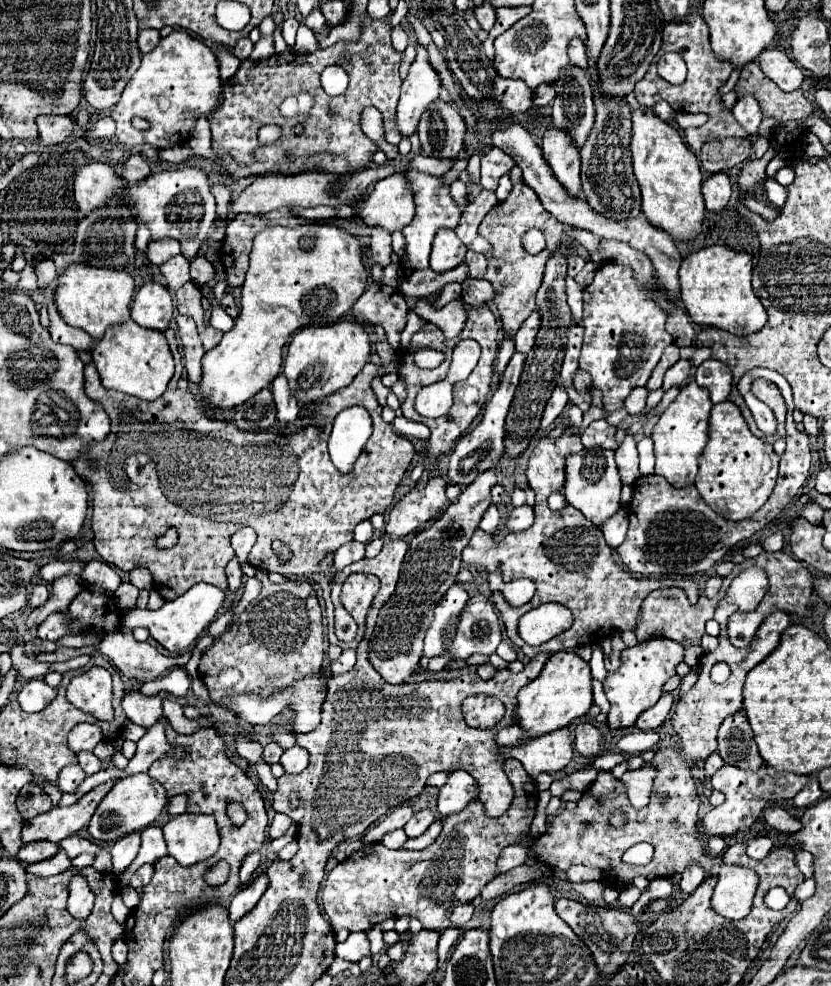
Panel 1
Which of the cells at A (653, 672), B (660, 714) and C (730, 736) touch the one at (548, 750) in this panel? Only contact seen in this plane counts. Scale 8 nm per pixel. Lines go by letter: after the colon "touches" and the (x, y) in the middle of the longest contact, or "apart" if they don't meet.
A: apart
B: apart
C: apart

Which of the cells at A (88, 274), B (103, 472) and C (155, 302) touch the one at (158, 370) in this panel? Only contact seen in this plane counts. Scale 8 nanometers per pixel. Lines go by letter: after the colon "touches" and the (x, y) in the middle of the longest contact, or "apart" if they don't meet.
A: touches (111, 326)
B: touches (134, 395)
C: touches (146, 327)

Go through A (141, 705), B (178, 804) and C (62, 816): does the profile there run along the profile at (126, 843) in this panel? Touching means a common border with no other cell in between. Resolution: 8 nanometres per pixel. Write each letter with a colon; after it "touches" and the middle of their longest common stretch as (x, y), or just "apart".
A: apart
B: apart
C: apart

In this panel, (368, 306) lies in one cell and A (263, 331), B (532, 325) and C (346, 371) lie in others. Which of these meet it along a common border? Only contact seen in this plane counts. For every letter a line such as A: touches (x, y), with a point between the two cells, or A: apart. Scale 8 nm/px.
A: touches (358, 299)
B: apart
C: touches (358, 321)

